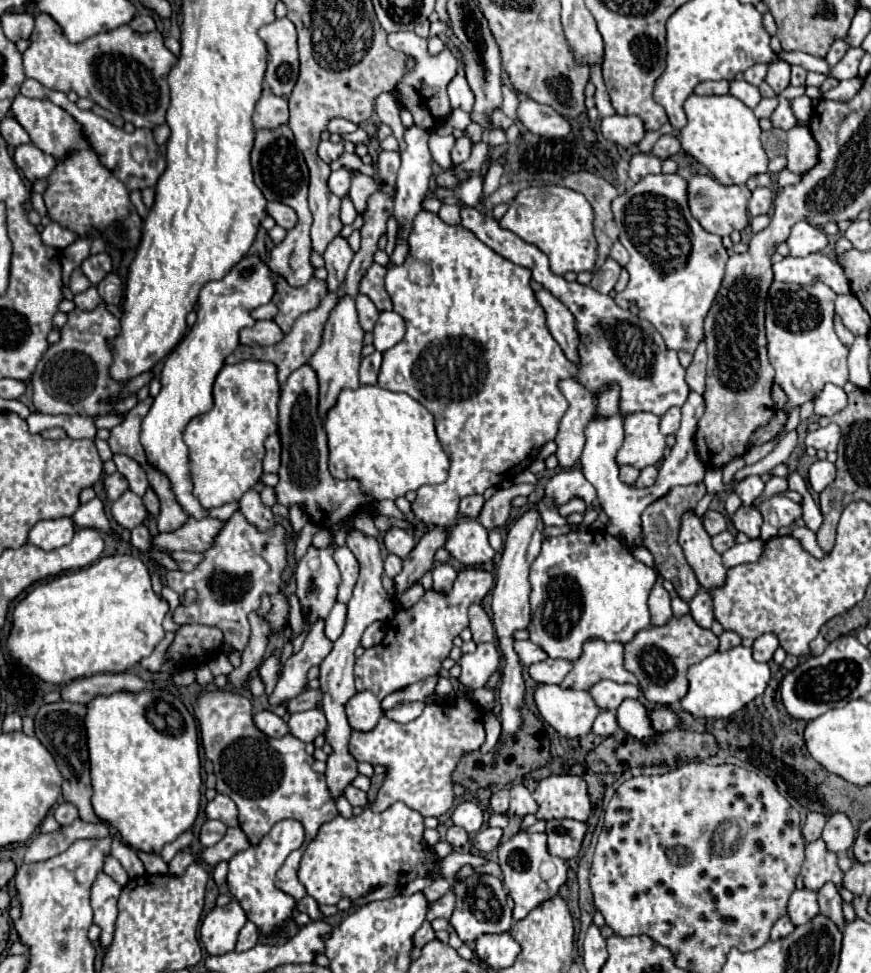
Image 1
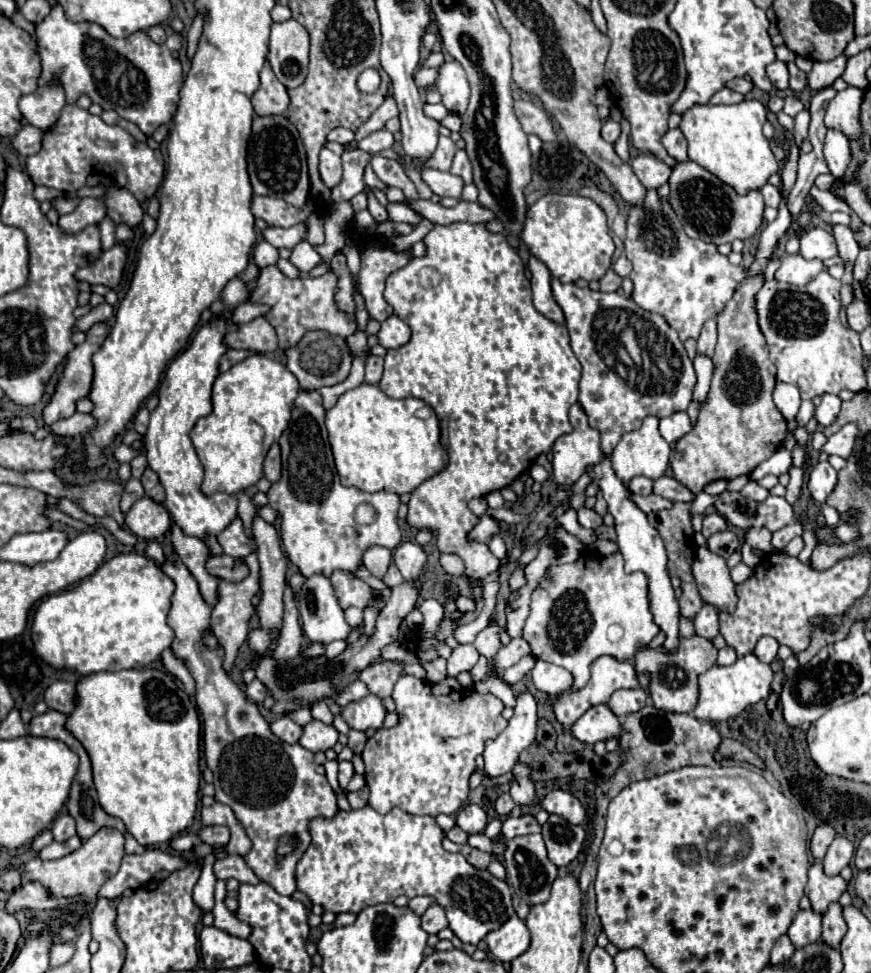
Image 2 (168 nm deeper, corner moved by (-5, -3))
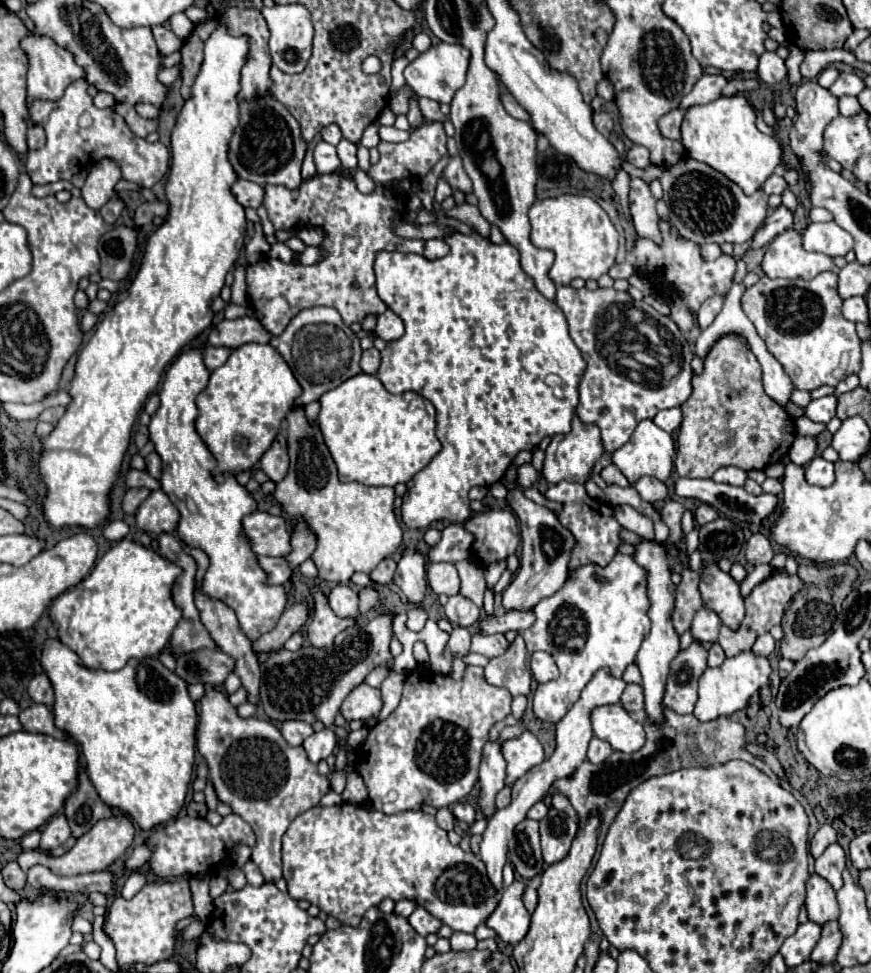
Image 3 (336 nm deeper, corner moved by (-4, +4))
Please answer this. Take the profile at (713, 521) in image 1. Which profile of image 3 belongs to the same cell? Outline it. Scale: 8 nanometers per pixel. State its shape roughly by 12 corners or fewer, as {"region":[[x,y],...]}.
{"region":[[700,505],[694,513],[700,525],[718,517],[710,505]]}

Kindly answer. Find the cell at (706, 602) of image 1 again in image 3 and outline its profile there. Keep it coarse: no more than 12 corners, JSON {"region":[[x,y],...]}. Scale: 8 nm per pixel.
{"region":[[700,609],[692,621],[696,641],[714,643],[720,631],[720,617]]}

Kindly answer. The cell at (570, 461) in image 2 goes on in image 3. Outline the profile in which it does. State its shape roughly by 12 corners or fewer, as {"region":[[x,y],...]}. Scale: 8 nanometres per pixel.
{"region":[[572,419],[554,435],[542,475],[586,483],[604,453],[600,429]]}

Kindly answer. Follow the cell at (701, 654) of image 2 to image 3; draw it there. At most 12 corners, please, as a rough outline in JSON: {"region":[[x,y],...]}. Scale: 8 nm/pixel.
{"region":[[694,641],[670,667],[664,705],[680,715],[698,701],[706,651]]}

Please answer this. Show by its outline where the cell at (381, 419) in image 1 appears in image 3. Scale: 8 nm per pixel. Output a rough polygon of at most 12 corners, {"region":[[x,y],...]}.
{"region":[[354,375],[320,397],[342,483],[406,483],[442,449],[434,405]]}

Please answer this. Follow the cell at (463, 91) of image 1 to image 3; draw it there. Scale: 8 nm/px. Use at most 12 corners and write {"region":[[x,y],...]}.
{"region":[[436,43],[404,69],[406,83],[450,103],[466,83],[470,51]]}

